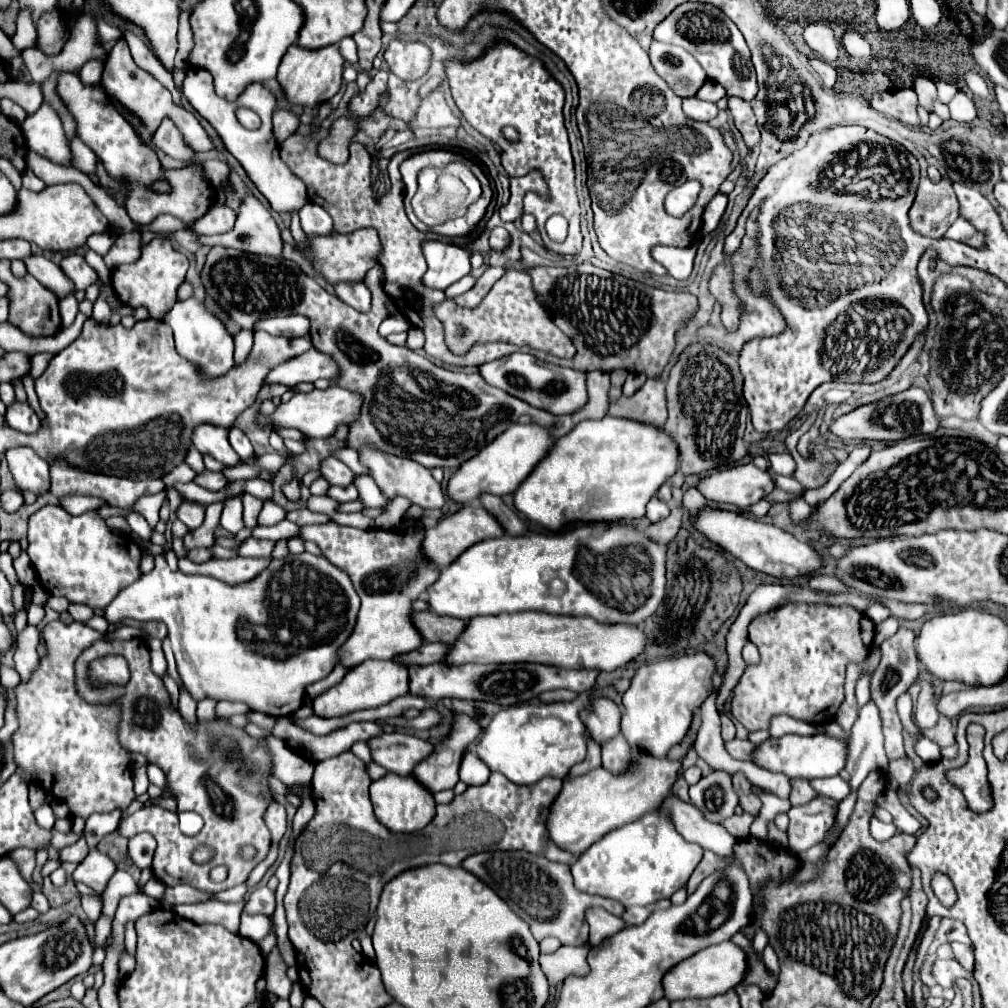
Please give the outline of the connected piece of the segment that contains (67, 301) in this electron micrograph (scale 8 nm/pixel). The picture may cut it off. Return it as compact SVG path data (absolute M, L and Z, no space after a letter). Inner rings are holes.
M70 294L70 298L62 298L60 300L60 316L62 316L62 328L68 328L74 318L78 314L78 302L76 298Z

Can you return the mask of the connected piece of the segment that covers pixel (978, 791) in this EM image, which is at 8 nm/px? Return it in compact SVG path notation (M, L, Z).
M973 723L968 726L966 734L969 744L968 762L962 768L950 770L948 778L962 790L968 806L974 808L974 812L986 812L992 806L992 798L990 784L986 780L986 762L982 756L985 729Z

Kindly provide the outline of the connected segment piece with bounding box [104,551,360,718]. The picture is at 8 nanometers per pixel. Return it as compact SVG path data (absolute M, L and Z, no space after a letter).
M302 552L302 554L288 554L284 558L276 558L268 564L268 568L264 568L256 578L242 582L238 586L220 582L216 578L210 576L188 576L182 572L172 572L164 560L164 556L156 556L156 566L150 574L144 574L140 580L136 580L132 586L128 586L126 590L122 590L122 594L118 594L118 598L114 598L114 602L104 610L106 620L110 624L116 624L122 618L134 618L134 620L158 620L164 622L168 626L168 638L172 642L172 652L176 656L176 664L178 664L178 674L184 682L184 688L190 692L190 696L200 702L204 698L214 698L216 702L220 700L238 700L248 704L250 710L258 710L264 712L268 716L274 718L282 718L282 716L290 716L294 714L300 706L302 706L302 696L304 696L304 688L312 682L318 682L322 678L326 678L330 674L330 670L336 664L336 650L338 646L342 646L342 642L352 634L352 628L356 624L356 614L360 608L360 598L348 578L348 574L344 570L340 570L338 566L334 566L324 556L315 556L310 552Z

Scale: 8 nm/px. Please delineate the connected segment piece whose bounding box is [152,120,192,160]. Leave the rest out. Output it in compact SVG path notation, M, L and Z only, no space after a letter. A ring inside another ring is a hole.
M170 120L162 122L162 126L158 128L158 132L154 132L152 144L156 148L160 148L162 152L166 152L168 156L172 156L172 158L192 160L192 150L184 144L182 134L174 128L174 124Z

